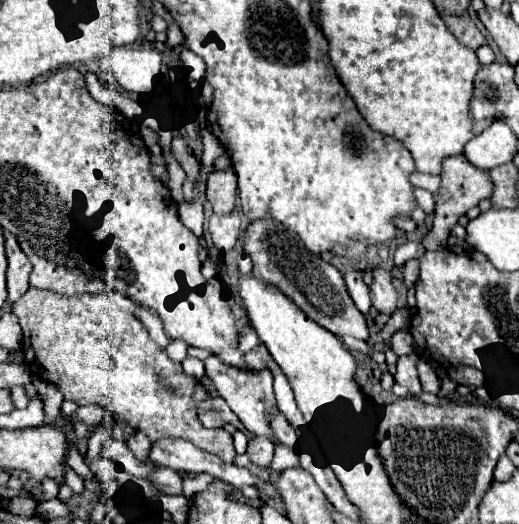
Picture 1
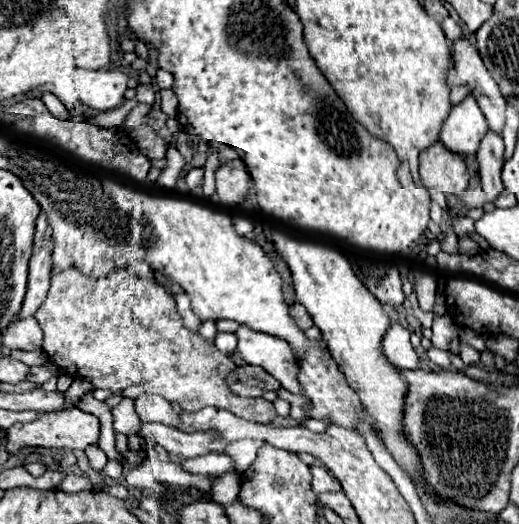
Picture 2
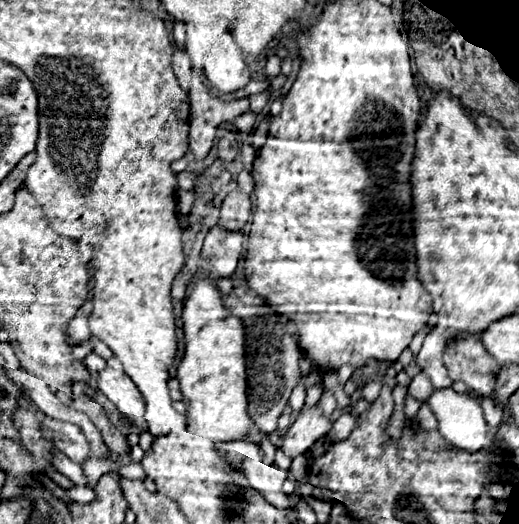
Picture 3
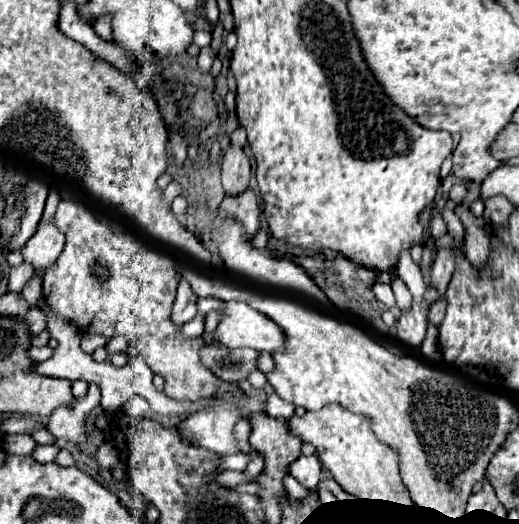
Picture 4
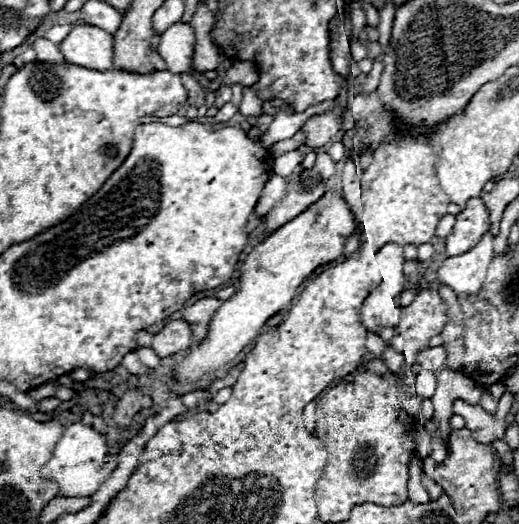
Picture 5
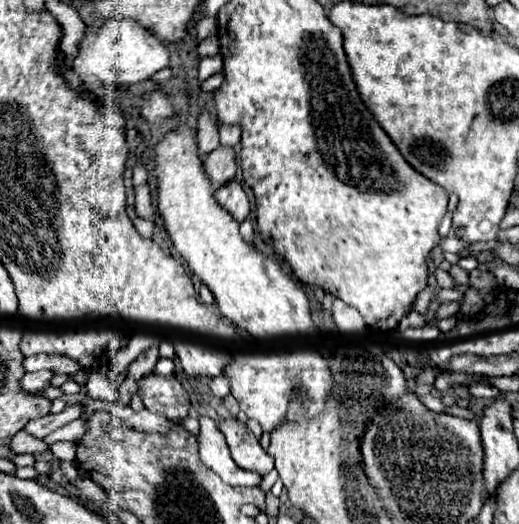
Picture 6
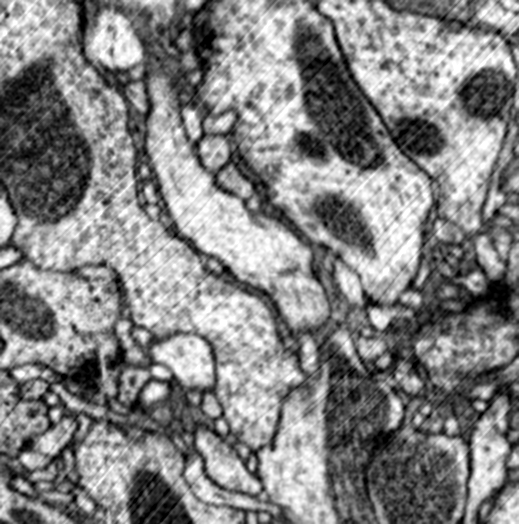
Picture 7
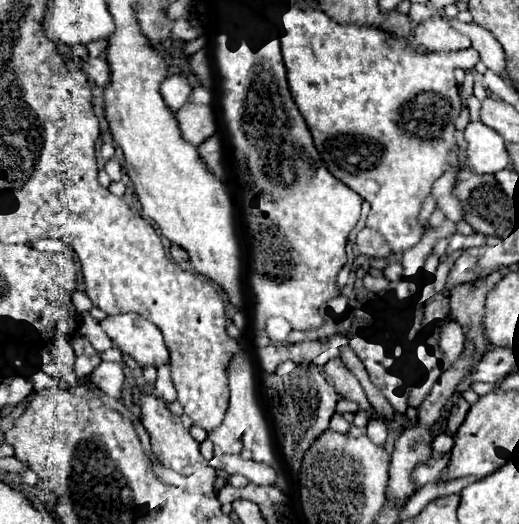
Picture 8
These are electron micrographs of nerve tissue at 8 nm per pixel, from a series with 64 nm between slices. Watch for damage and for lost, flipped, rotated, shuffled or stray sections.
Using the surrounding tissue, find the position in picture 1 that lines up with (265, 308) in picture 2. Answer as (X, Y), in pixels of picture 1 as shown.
(229, 345)

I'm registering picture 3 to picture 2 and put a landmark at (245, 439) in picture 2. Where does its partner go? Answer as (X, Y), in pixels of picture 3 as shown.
(94, 458)

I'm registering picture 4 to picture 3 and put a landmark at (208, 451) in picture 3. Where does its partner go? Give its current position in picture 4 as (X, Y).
(339, 343)

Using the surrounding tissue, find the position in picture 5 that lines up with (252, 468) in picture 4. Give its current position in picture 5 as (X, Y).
(503, 241)

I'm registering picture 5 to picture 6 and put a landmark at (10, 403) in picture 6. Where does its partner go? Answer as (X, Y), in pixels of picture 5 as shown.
(453, 467)

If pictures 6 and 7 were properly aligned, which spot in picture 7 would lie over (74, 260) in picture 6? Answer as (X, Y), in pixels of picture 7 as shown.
(83, 219)

